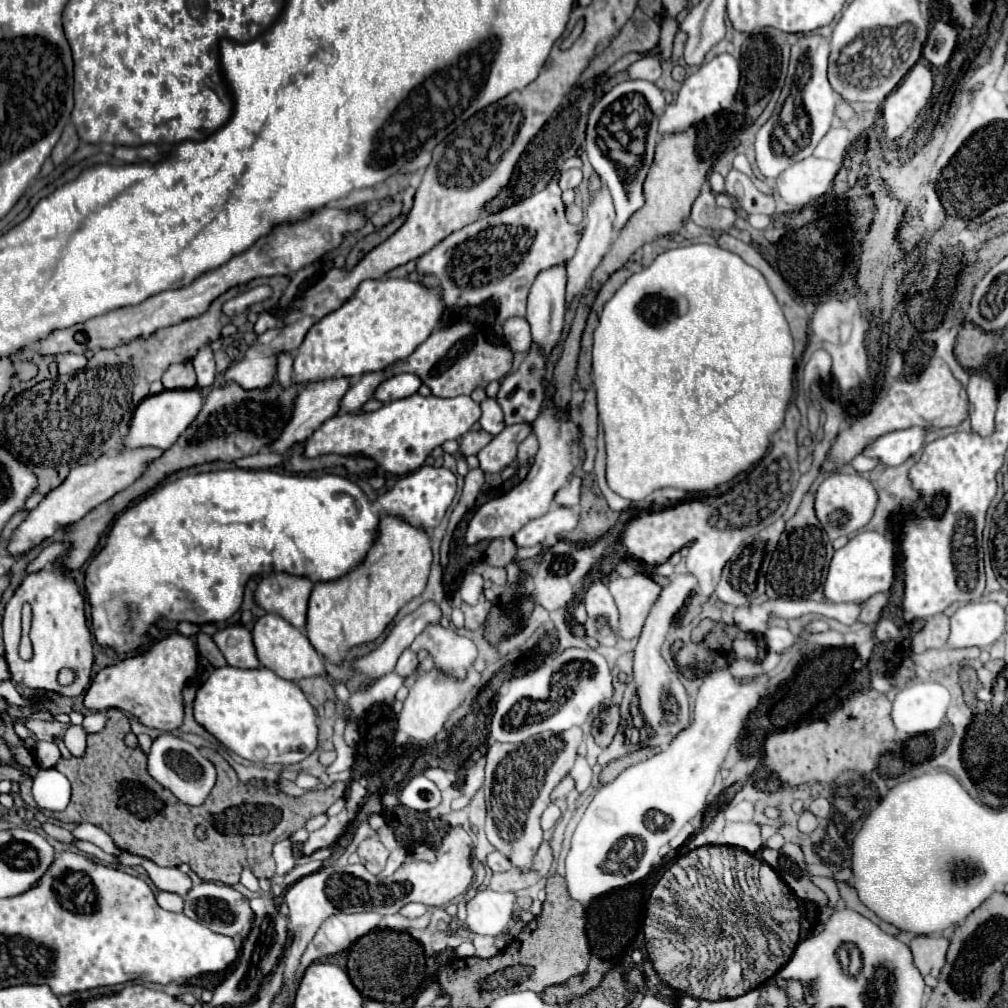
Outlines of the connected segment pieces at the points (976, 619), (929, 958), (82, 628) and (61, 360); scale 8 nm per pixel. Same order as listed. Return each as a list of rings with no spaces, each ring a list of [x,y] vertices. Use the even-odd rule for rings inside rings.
[[[969,602],[951,616],[949,648],[987,648],[1005,634],[1005,608],[997,602]]]
[[[915,936],[913,942],[909,944],[913,952],[915,966],[921,970],[923,976],[939,976],[943,964],[945,964],[945,954],[949,948],[949,938],[935,938],[935,936]]]
[[[61,568],[39,570],[27,574],[21,582],[3,614],[3,642],[7,648],[7,662],[11,670],[11,680],[21,682],[33,690],[51,690],[63,696],[79,696],[89,686],[89,674],[93,664],[93,638],[85,618],[85,598],[77,588],[77,582]],[[29,602],[33,608],[31,640],[33,640],[33,660],[25,662],[19,658],[17,648],[21,640],[21,606]],[[69,668],[75,672],[75,680],[69,686],[59,686],[59,670]]]
[[[59,354],[57,356],[59,374],[73,374],[73,372],[85,368],[85,364],[87,364],[85,354]]]

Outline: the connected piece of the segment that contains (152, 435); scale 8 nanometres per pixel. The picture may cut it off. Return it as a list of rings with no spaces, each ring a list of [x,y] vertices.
[[[189,388],[189,390],[163,390],[161,394],[149,396],[149,398],[145,398],[137,406],[137,410],[133,414],[131,430],[129,430],[127,438],[123,440],[123,444],[125,444],[125,448],[157,446],[161,450],[167,450],[189,428],[189,424],[197,418],[201,408],[203,408],[203,396],[201,396],[201,390],[197,390],[197,388]]]

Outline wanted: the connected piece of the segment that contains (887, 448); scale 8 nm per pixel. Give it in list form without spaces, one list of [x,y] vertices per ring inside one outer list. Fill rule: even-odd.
[[[921,428],[897,430],[875,438],[861,454],[879,460],[879,464],[883,466],[899,466],[909,456],[913,456],[917,450],[923,448],[923,440],[925,440],[925,430]]]

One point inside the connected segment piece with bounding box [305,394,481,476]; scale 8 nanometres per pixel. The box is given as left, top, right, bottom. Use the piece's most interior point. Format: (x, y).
(399, 436)

